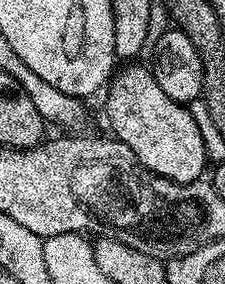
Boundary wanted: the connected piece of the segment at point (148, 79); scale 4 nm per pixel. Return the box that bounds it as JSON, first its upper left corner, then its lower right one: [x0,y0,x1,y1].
[105,62,207,184]

